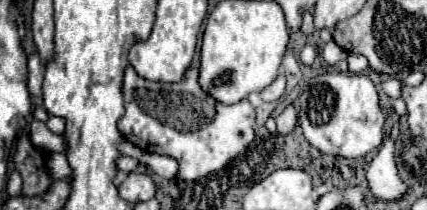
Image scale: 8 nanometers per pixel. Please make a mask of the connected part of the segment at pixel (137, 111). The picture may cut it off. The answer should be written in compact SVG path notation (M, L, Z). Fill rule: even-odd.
M128 65L122 91L126 113L118 121L120 133L146 153L178 159L178 177L185 182L196 182L212 171L220 171L254 141L254 107L246 99L234 105L216 103L200 89L196 67L190 67L178 83L154 83L138 77Z

